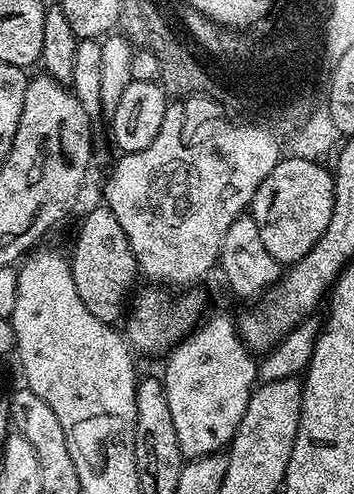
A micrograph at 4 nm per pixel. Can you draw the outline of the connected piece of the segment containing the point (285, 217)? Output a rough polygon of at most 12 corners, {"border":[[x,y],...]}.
{"border":[[282,157],[251,203],[267,252],[303,260],[331,224],[333,174]]}

